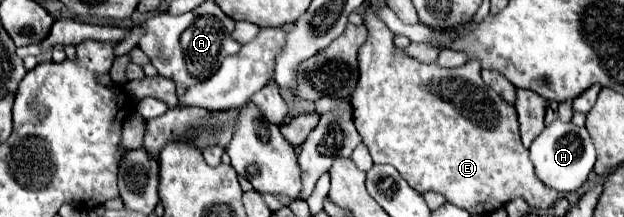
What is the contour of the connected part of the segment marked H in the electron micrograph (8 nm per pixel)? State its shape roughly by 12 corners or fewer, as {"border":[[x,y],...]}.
{"border":[[555,120],[533,140],[535,174],[573,192],[595,164],[585,128]]}

